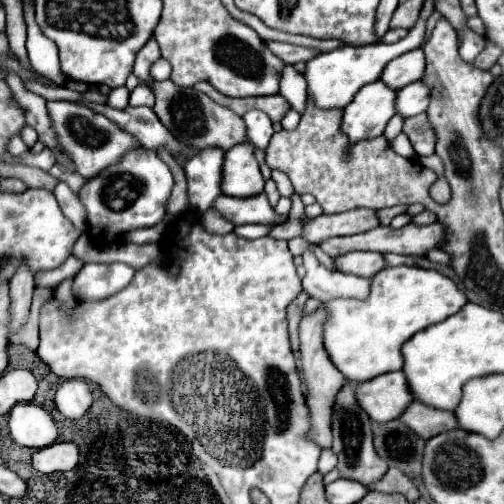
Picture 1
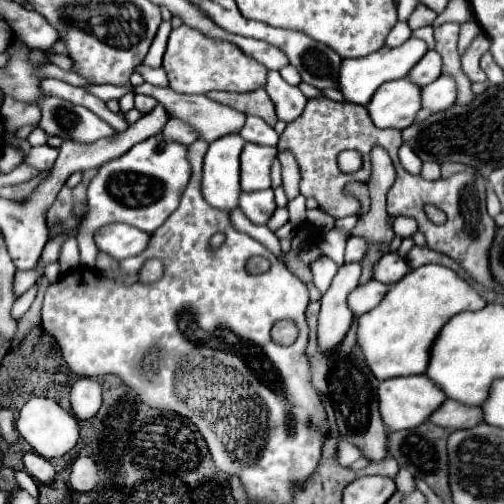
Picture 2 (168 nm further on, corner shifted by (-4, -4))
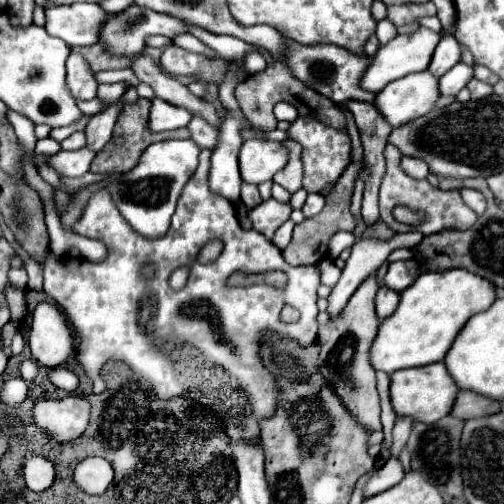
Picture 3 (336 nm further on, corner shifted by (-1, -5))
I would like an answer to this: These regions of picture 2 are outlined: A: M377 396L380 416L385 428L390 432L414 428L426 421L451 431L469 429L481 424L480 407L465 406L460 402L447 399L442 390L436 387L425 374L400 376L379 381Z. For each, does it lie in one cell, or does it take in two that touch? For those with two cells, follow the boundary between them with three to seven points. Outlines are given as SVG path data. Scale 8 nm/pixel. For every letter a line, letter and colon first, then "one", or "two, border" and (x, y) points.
A: two, border (447, 399), (440, 404), (427, 420)

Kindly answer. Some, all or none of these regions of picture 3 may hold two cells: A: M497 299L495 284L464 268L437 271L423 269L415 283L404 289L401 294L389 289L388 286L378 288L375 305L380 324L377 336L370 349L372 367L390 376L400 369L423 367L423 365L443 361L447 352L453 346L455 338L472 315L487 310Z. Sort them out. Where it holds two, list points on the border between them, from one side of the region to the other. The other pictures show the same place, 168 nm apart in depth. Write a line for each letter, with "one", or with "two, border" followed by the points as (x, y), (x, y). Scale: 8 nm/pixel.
A: two, border (400, 294), (399, 302), (393, 313), (380, 320)

